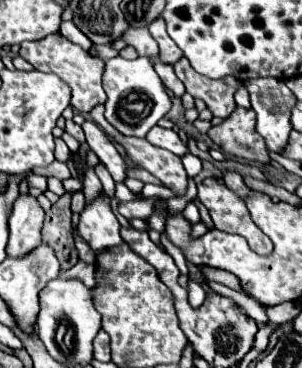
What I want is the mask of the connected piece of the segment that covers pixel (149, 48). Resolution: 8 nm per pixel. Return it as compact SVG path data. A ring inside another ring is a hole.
M129 27L121 39L127 45L133 45L139 55L151 55L155 59L159 53L159 47L157 47L157 43L147 27Z

